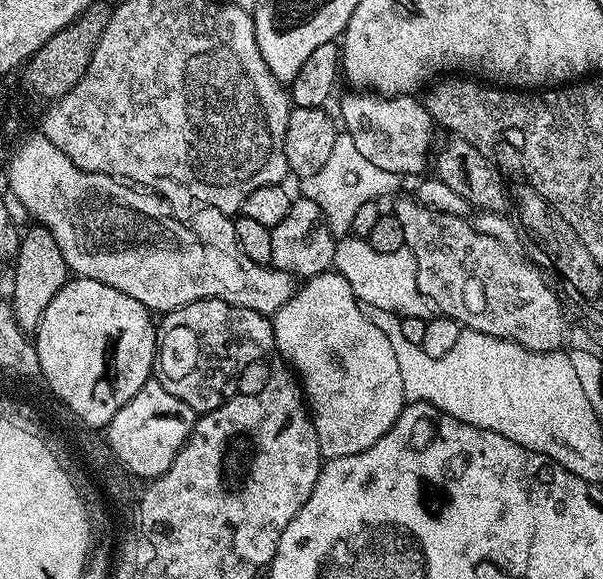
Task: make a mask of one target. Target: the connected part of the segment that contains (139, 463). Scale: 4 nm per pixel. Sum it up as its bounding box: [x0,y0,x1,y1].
[108,380,197,478]

